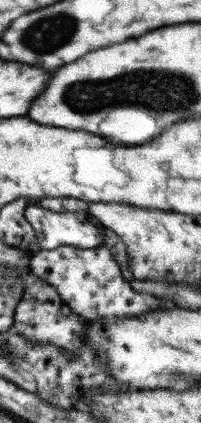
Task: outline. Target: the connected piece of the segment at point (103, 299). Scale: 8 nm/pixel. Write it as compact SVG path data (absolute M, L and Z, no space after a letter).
M60 245L49 250L40 249L30 256L28 267L29 273L34 278L40 278L52 286L61 300L84 320L107 319L108 321L158 310L164 307L164 303L178 305L168 298L155 298L153 295L132 290L128 281L122 278L108 246L80 249Z

